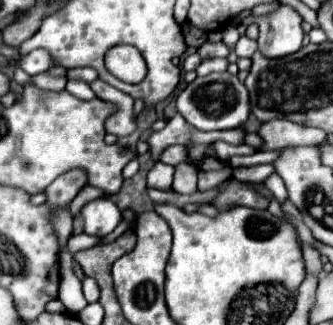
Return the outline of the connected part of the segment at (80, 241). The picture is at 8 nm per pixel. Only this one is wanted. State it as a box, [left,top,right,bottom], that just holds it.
[67,234,103,253]

